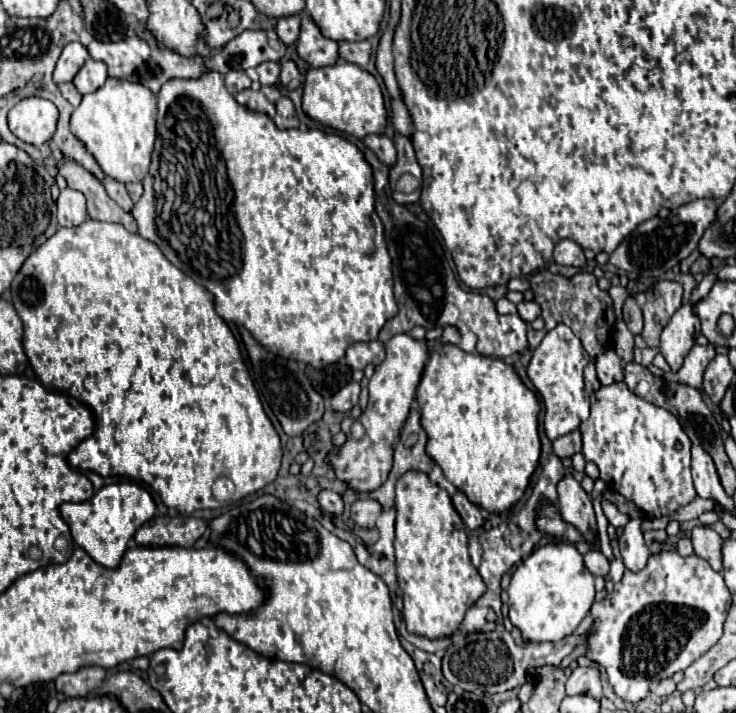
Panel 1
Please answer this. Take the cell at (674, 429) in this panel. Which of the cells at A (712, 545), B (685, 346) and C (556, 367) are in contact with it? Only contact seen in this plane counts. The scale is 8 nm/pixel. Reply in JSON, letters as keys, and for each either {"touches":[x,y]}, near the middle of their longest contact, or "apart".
{"A":"apart","B":"apart","C":{"touches":[589,412]}}

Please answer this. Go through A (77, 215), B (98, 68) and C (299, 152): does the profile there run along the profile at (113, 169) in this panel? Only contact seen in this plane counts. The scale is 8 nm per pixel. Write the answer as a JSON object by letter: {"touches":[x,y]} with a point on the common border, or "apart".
{"A":"apart","B":{"touches":[96,89]},"C":{"touches":[155,120]}}

